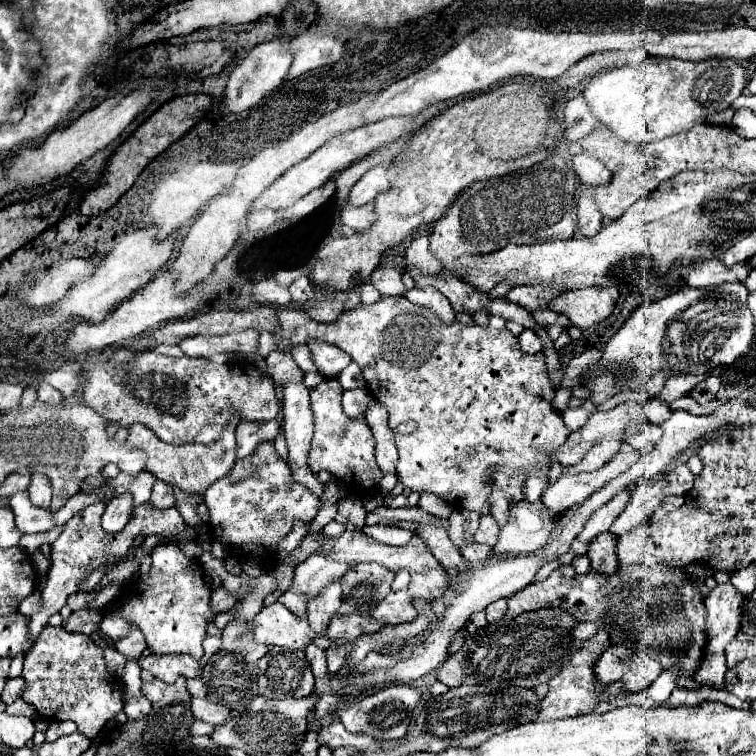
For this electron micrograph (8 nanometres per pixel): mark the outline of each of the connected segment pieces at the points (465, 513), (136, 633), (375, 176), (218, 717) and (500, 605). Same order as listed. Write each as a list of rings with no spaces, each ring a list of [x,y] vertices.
[[[454,510],[452,516],[448,518],[450,526],[448,526],[448,534],[450,540],[456,546],[466,546],[472,542],[474,532],[478,530],[478,512],[470,512],[470,510]]]
[[[136,624],[130,626],[130,632],[126,638],[116,642],[116,650],[122,652],[124,656],[130,656],[136,660],[142,656],[142,652],[146,650],[146,642],[144,642],[144,634],[140,632],[140,628]]]
[[[376,166],[372,170],[368,170],[354,186],[352,186],[352,194],[348,196],[348,200],[356,206],[362,206],[366,202],[372,202],[378,194],[386,192],[390,188],[390,180],[386,174],[386,166]]]
[[[192,698],[192,714],[196,720],[204,720],[204,722],[210,722],[214,726],[218,726],[230,718],[228,708],[214,704],[208,698]]]
[[[502,598],[502,600],[496,600],[496,602],[488,604],[484,612],[488,616],[488,622],[494,622],[494,620],[498,620],[498,618],[504,616],[504,610],[506,610],[506,600]]]

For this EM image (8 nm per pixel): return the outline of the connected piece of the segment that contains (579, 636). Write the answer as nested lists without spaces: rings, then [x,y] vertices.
[[[582,622],[582,624],[578,624],[578,626],[572,630],[572,636],[574,636],[576,640],[588,640],[588,638],[592,638],[596,632],[598,632],[598,626],[596,626],[596,624],[592,624],[592,622]]]

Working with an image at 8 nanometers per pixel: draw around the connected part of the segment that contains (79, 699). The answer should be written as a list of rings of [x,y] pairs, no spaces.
[[[46,626],[34,648],[26,654],[22,678],[26,680],[20,696],[24,702],[44,710],[44,720],[48,722],[72,720],[86,738],[96,738],[122,712],[122,682],[108,672],[102,650],[86,634],[70,634],[62,626]]]

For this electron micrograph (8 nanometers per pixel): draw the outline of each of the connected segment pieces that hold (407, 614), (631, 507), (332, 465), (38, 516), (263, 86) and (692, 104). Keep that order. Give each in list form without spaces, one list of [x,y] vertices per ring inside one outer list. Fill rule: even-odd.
[[[398,570],[396,578],[392,582],[390,594],[370,612],[372,618],[384,620],[388,624],[402,624],[402,622],[414,620],[418,616],[418,612],[408,594],[408,586],[410,586],[408,570]]]
[[[680,464],[656,480],[642,482],[632,494],[626,510],[614,520],[608,532],[618,538],[630,530],[636,530],[644,522],[644,518],[648,518],[656,508],[662,506],[668,496],[686,496],[692,490],[694,478],[696,476],[690,472],[688,464]]]
[[[336,378],[322,380],[322,384],[310,390],[314,412],[314,438],[308,452],[308,468],[312,472],[332,472],[336,478],[342,478],[342,482],[346,482],[350,496],[360,496],[364,500],[378,492],[378,484],[382,478],[382,472],[374,460],[376,440],[364,418],[352,420],[342,412],[342,392],[344,390]]]
[[[18,492],[10,498],[8,504],[16,516],[18,530],[22,534],[36,534],[36,532],[48,532],[48,530],[54,530],[56,526],[66,524],[66,520],[72,518],[76,510],[86,508],[86,504],[92,504],[94,500],[100,500],[100,494],[92,496],[92,494],[78,492],[74,498],[68,500],[68,504],[60,512],[48,512],[48,510],[32,506],[26,492]]]
[[[272,40],[272,42],[258,44],[244,60],[238,62],[234,72],[230,74],[226,84],[226,96],[224,96],[224,112],[246,111],[258,100],[262,100],[266,92],[280,86],[288,76],[288,70],[292,66],[292,56],[294,54],[290,52],[286,40]]]
[[[664,58],[644,60],[638,68],[622,66],[600,72],[586,84],[582,96],[598,122],[612,130],[620,140],[642,144],[708,124],[706,118],[726,110],[742,94],[744,86],[746,72],[738,62],[688,62],[680,58]],[[634,130],[642,130],[642,134]],[[644,134],[648,140],[644,140]]]

